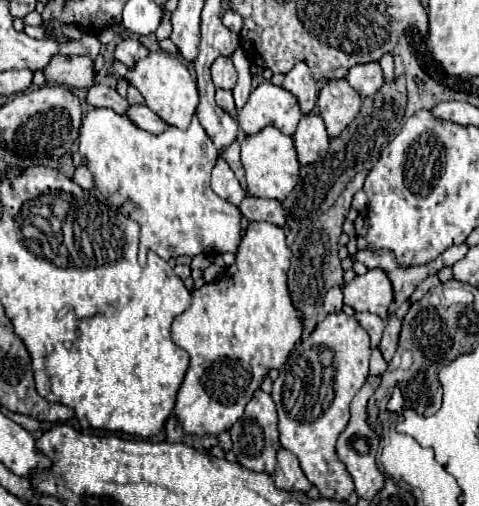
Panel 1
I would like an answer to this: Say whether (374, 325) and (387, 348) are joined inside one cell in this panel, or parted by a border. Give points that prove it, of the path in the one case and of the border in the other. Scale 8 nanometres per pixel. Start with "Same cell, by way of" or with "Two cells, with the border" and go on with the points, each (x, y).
Two cells, with the border (378, 348), (386, 326), (385, 320)

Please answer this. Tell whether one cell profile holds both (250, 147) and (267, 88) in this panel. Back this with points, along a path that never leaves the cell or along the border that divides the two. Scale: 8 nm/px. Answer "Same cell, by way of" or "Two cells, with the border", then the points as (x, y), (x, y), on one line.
Two cells, with the border (243, 136), (257, 134), (265, 126), (273, 125), (281, 130), (283, 134), (293, 137)

